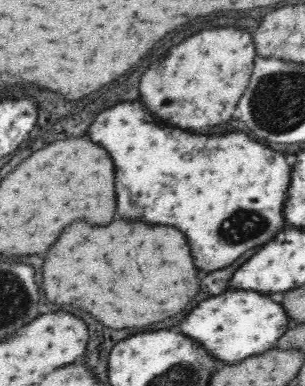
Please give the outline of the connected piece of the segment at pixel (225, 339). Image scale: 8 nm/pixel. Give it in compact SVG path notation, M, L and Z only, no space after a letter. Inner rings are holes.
M234 290L200 302L200 306L194 308L184 322L180 322L180 330L200 342L216 360L236 364L248 356L277 348L276 342L288 325L289 316L286 316L282 304L274 302L270 296L254 290Z

